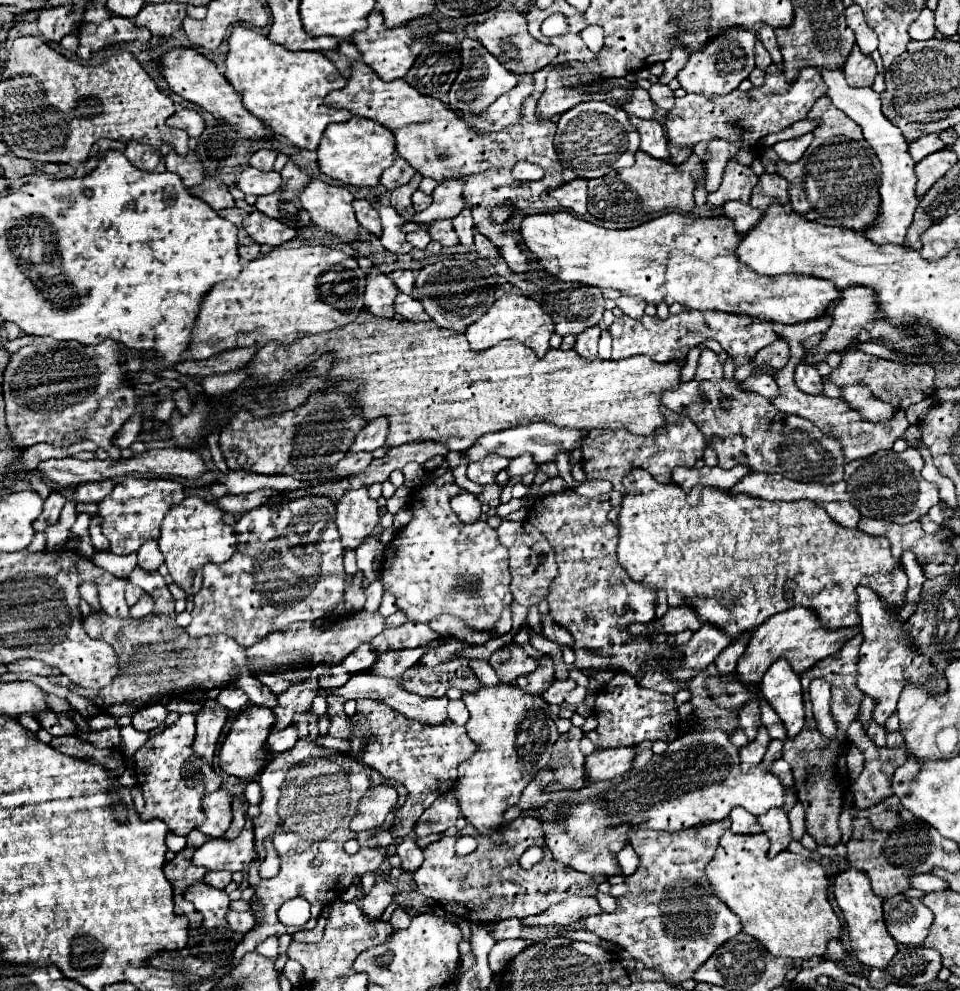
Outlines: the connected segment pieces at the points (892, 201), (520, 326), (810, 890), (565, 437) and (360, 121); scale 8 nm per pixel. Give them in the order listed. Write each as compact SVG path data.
M820 69L820 75L828 87L828 97L834 103L834 107L838 107L840 111L844 111L852 121L856 121L862 127L864 139L870 143L870 147L876 151L880 163L882 163L882 183L880 183L880 215L878 221L866 231L866 237L872 239L874 243L882 245L882 243L904 243L904 235L906 229L912 223L912 215L918 207L918 197L914 193L914 185L916 185L916 175L914 175L914 161L908 155L908 143L904 139L904 135L900 133L900 129L896 125L892 125L880 109L880 95L876 91L872 91L870 87L850 87L846 83L846 77L842 75L842 69Z
M506 293L504 297L500 297L492 303L492 307L482 315L482 319L478 319L478 323L472 323L472 327L466 329L466 339L474 351L494 347L504 339L518 339L526 347L534 349L538 357L544 357L544 353L550 349L548 339L552 333L554 333L552 317L546 315L534 299L530 299L526 295Z
M726 829L726 833L720 839L714 859L706 867L708 883L714 891L714 897L726 903L726 907L740 917L742 933L758 939L772 955L790 957L790 959L810 959L814 955L822 957L826 953L826 943L834 937L840 937L840 921L836 913L832 911L828 897L826 897L826 891L828 891L826 869L814 859L806 859L788 849L778 853L772 859L768 857L766 847L768 847L768 841L766 841L766 835L762 833L738 835Z
M530 423L530 425L518 425L518 427L510 427L506 431L496 431L496 433L486 433L482 435L482 439L478 439L470 449L464 451L464 455L470 461L480 461L482 457L486 457L488 453L498 453L502 457L518 457L524 453L530 453L534 463L544 465L544 463L552 463L556 461L556 455L560 451L560 447L566 453L572 453L576 447L582 445L582 441L586 439L586 435L578 429L570 429L570 427L554 427L552 423Z
M352 117L346 123L330 123L326 127L320 147L318 147L318 165L320 171L340 183L358 185L358 187L376 187L380 183L380 175L388 169L396 157L394 135L390 129L382 127L364 117Z

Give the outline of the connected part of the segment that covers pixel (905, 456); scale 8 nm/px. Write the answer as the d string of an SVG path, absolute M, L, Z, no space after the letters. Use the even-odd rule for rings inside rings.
M908 447L902 453L880 451L870 457L846 463L844 479L834 485L796 483L778 473L748 473L746 477L742 477L742 481L738 485L734 485L730 489L730 493L748 493L752 497L770 499L770 501L798 501L798 499L810 499L816 503L848 501L848 503L854 503L854 507L858 507L858 511L864 517L890 519L894 523L904 525L904 523L920 519L930 507L940 503L936 485L932 485L920 477L922 465L924 465L924 459L918 453L918 449L914 449L914 447Z

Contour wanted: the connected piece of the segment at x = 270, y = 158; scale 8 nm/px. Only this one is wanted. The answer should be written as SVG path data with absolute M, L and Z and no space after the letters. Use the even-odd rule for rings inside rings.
M260 149L260 151L256 151L256 155L250 157L250 165L264 169L264 171L270 171L274 167L276 155L278 155L276 149Z

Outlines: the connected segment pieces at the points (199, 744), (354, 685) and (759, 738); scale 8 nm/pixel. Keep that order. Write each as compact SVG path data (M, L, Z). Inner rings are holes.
M202 707L202 711L196 715L194 753L210 765L212 765L212 759L214 759L218 735L220 735L224 723L226 723L226 715L228 715L228 711L224 707L216 707L216 709Z
M358 673L358 675L352 675L350 681L346 683L346 687L340 687L340 689L332 690L334 695L342 695L344 699L360 699L360 697L372 697L372 699L378 699L378 701L384 701L386 705L390 705L392 709L400 711L402 715L406 715L408 719L414 719L414 721L422 721L422 723L432 723L432 725L440 725L448 719L448 713L446 713L446 705L448 705L448 697L420 697L420 695L414 695L414 693L408 693L400 687L400 677L394 677L394 679L384 679L384 677L372 677L372 675L366 675L366 673Z
M762 725L762 727L758 727L756 739L750 741L744 749L740 749L740 767L742 767L742 771L750 771L752 767L756 767L762 761L768 743L770 743L770 735L768 735L766 727Z

